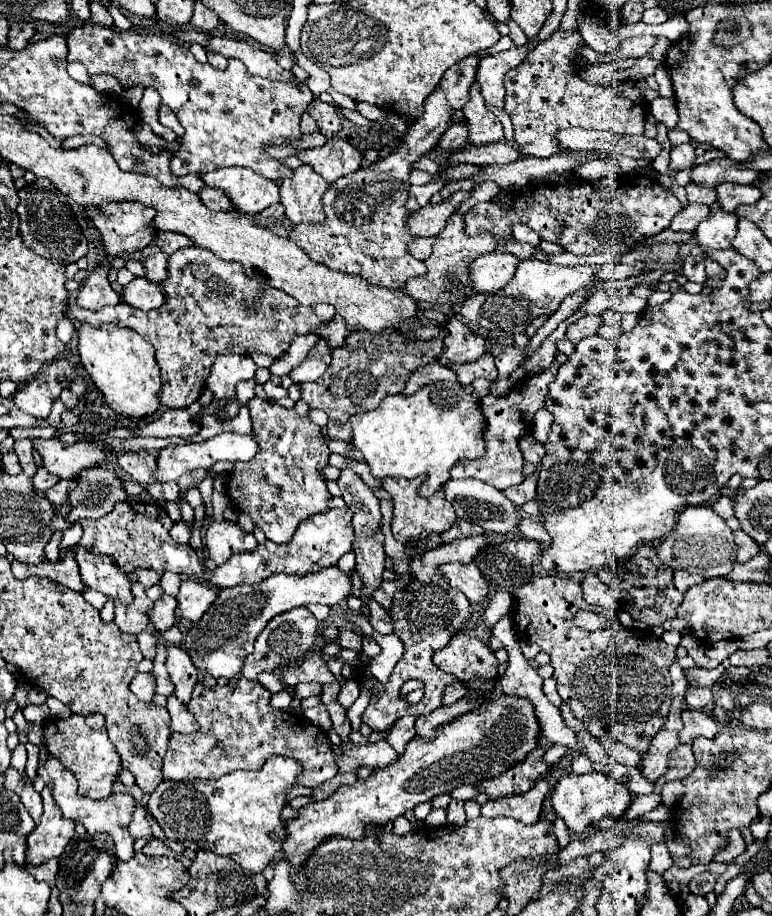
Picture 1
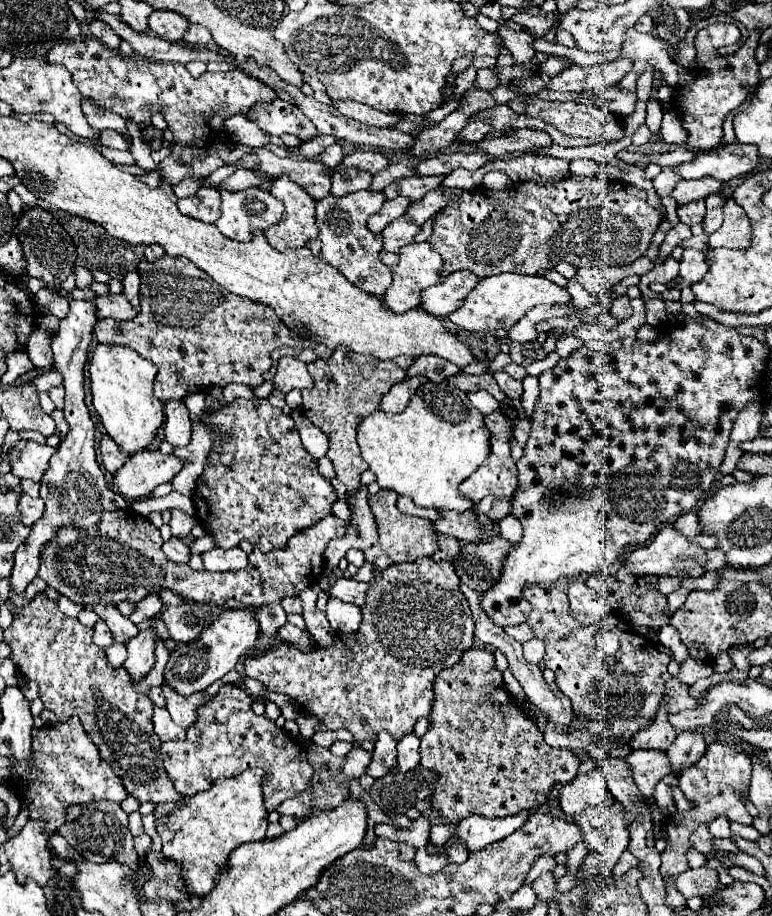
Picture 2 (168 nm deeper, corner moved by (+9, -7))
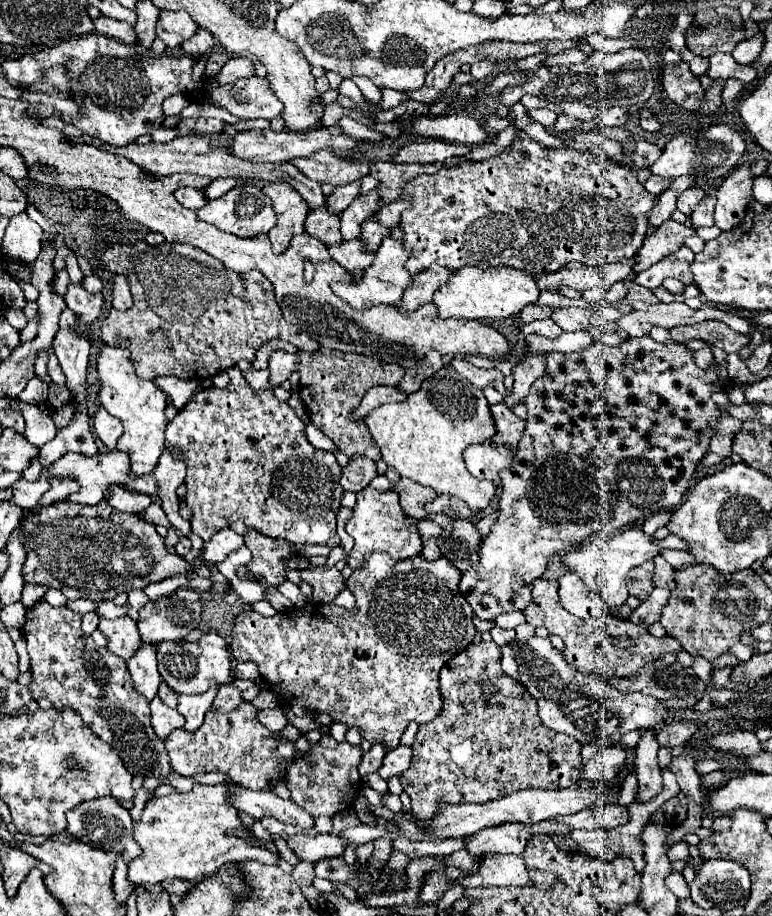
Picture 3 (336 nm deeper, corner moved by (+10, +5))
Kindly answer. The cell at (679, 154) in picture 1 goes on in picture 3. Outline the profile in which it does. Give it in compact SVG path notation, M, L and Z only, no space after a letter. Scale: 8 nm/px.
M650 176L648 180L646 180L646 190L652 194L652 196L658 196L658 194L662 194L664 190L668 190L668 186L672 184L672 180L670 178L662 178L662 176Z

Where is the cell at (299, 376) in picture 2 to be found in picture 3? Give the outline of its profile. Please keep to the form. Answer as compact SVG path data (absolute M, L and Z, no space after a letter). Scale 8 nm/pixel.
M274 352L274 356L270 356L270 362L268 362L270 384L272 384L272 386L280 386L282 382L286 382L286 380L290 378L290 374L292 374L294 370L298 370L298 366L300 366L298 354Z

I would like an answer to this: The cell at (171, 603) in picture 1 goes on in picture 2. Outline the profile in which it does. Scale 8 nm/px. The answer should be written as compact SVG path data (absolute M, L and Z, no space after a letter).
M147 628L141 630L131 642L127 642L127 660L123 668L129 672L131 680L143 680L155 666L155 634Z

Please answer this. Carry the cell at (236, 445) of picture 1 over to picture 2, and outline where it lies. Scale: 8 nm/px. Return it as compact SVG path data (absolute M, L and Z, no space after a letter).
M143 450L133 454L121 470L113 474L113 488L129 498L147 498L159 486L169 482L183 468L183 460L159 450Z

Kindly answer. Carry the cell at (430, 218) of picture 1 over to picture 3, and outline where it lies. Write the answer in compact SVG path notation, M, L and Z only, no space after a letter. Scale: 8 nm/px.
M366 220L366 224L362 226L362 238L368 242L368 246L370 246L370 250L378 250L380 248L380 244L382 244L382 238L386 238L386 236L390 236L390 228L386 228L384 224L380 224L378 220Z

